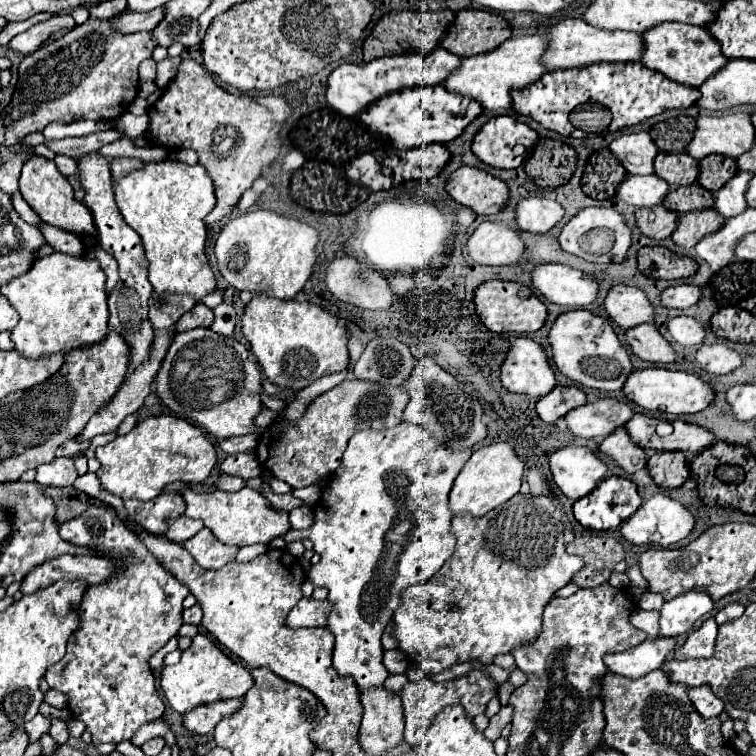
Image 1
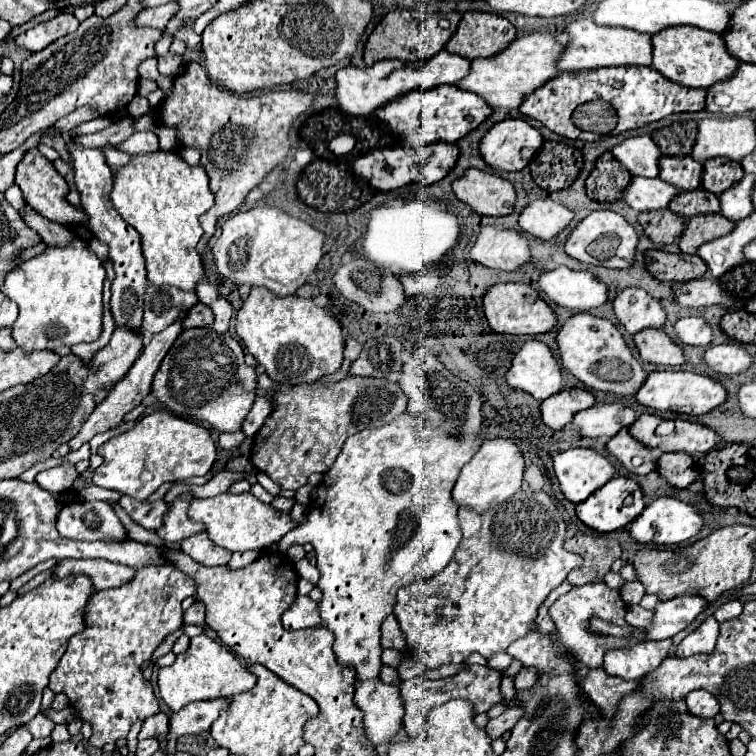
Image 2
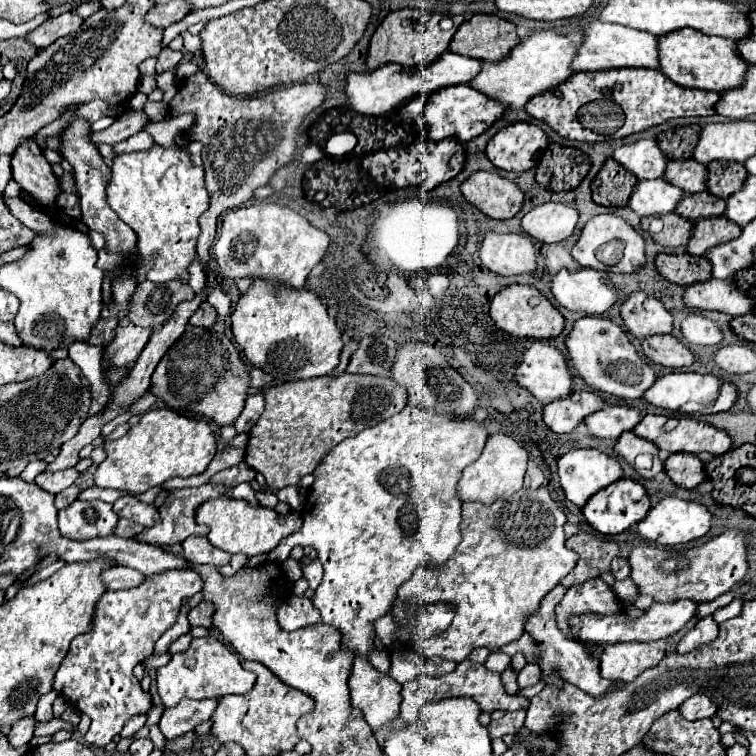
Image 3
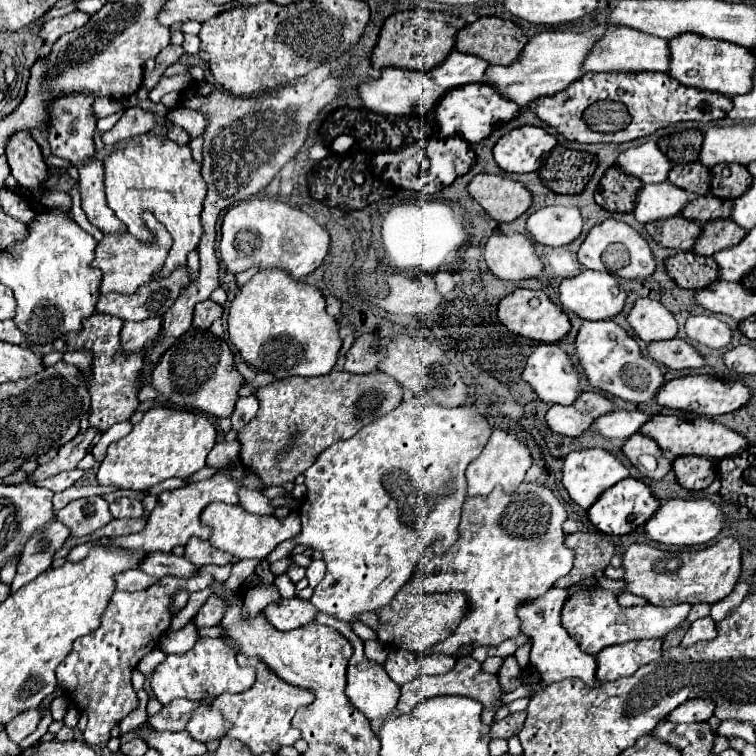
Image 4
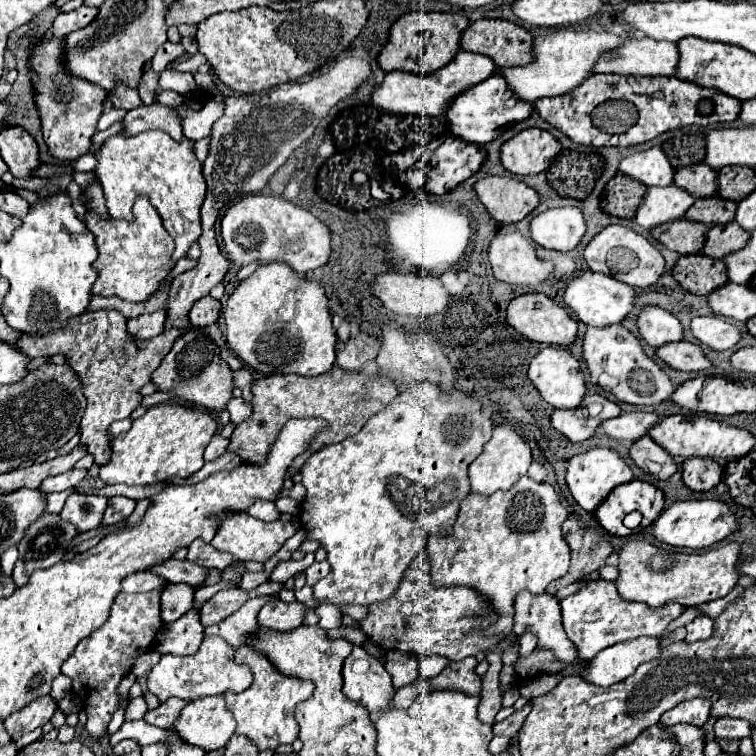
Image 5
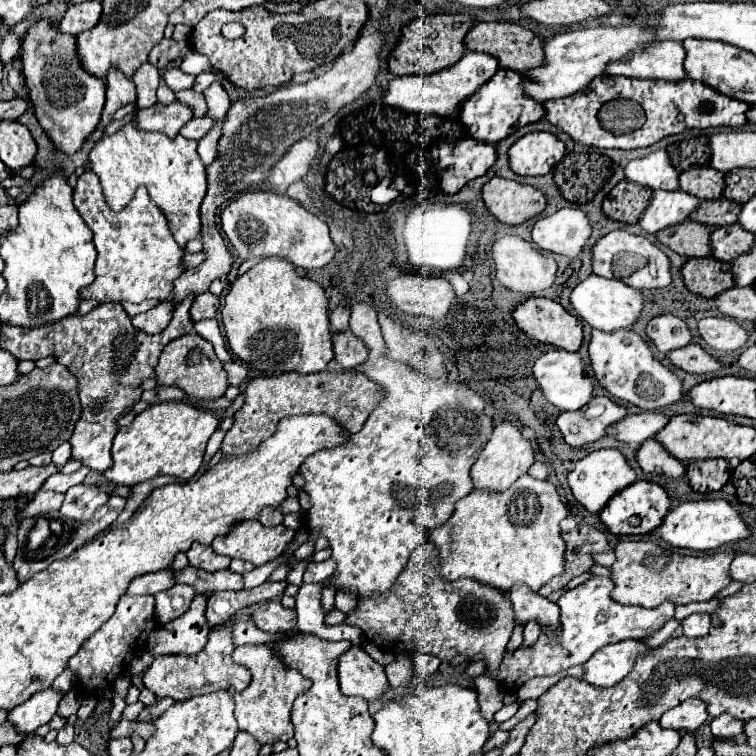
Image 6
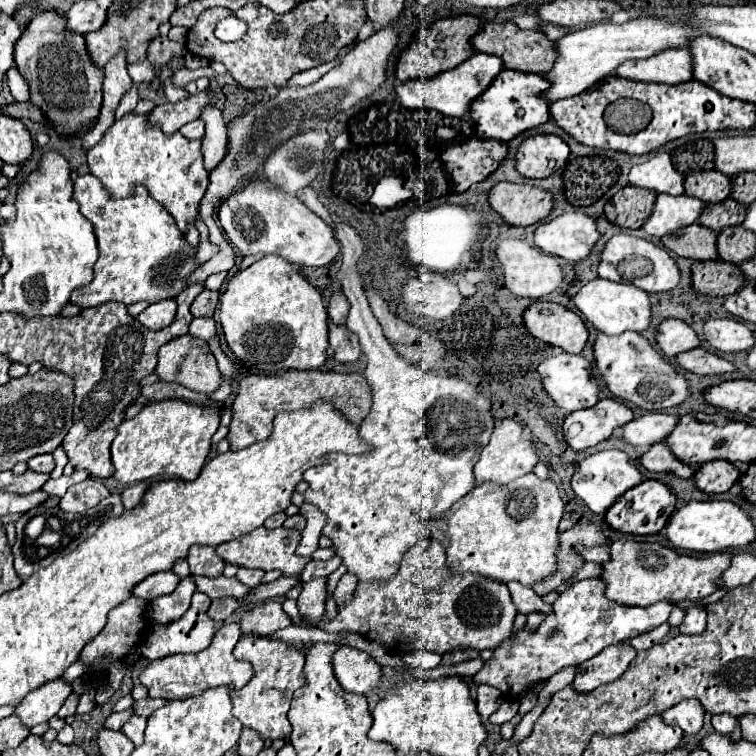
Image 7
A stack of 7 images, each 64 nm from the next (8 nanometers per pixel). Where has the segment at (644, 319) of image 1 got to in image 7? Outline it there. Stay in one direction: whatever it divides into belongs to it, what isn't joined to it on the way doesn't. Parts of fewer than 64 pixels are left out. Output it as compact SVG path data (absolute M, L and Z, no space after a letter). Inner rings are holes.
M670 318L658 326L656 342L668 358L674 358L684 350L692 350L700 346L696 332L686 322L676 320L676 318Z

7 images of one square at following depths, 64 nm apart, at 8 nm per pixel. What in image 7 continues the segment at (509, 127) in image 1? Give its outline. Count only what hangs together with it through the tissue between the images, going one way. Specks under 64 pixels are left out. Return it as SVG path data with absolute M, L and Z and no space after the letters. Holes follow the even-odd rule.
M540 134L522 142L516 154L518 172L526 178L548 178L570 160L568 144L552 134Z

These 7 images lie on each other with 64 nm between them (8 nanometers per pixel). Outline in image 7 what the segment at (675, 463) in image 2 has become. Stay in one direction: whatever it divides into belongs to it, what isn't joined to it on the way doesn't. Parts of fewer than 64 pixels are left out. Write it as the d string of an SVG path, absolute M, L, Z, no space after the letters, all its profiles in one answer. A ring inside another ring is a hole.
M724 460L702 464L694 472L698 488L708 494L728 492L740 480L740 476L742 472L732 462L724 462Z

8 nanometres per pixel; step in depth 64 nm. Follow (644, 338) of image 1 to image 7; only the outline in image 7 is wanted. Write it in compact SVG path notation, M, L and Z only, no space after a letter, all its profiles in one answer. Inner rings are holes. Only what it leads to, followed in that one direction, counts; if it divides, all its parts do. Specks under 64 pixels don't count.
M694 348L694 350L682 352L682 354L676 356L676 360L684 370L690 370L694 374L704 374L704 376L726 374L726 372L736 370L732 362L728 362L728 360L716 356L716 354L710 354L704 348Z

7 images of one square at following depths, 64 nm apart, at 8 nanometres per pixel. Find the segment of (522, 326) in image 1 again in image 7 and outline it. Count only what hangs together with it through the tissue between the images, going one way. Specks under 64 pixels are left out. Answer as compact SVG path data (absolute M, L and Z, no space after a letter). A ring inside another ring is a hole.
M536 302L524 312L528 332L568 354L580 354L588 342L588 328L582 318L566 306L554 302Z

